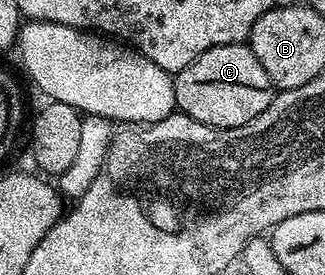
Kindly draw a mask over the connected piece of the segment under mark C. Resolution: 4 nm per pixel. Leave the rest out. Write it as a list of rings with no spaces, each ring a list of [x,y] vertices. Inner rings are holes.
[[[246,43],[212,47],[174,77],[177,112],[217,129],[240,127],[248,119],[256,119],[273,98],[268,71],[260,67],[260,59]]]

